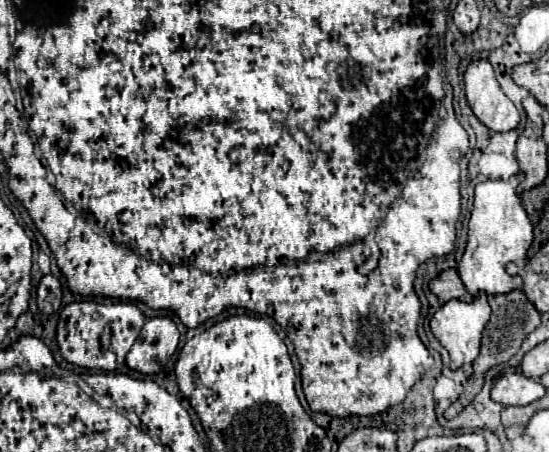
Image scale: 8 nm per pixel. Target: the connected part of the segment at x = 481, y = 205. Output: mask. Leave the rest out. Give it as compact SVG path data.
M517 174L509 180L487 180L475 186L475 202L469 220L467 248L457 266L457 272L471 296L477 296L479 292L493 296L507 294L515 288L521 288L523 284L519 276L509 276L505 272L507 262L515 262L519 268L525 264L527 250L533 242L533 226L515 192L521 178L523 176Z

